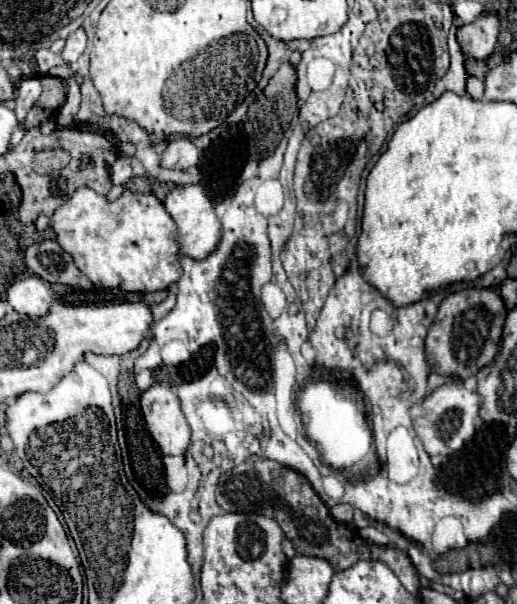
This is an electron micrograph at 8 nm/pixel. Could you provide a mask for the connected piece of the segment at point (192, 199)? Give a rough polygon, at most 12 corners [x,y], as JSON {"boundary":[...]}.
{"boundary":[[178,186],[164,208],[180,256],[204,260],[222,226],[204,186]]}

